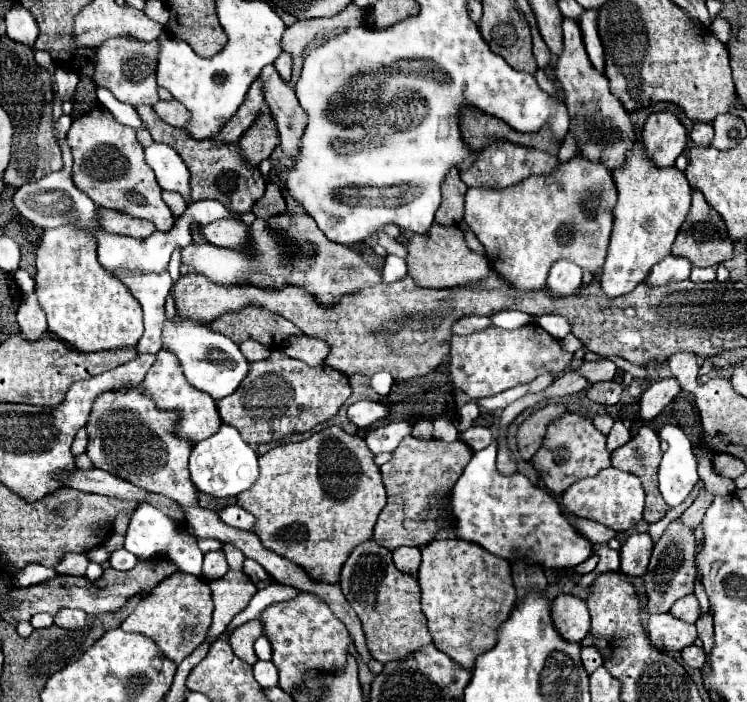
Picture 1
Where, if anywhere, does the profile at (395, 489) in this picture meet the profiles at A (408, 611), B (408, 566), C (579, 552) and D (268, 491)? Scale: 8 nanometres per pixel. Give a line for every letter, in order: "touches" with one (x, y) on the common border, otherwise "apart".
A: touches (381, 545)
B: touches (406, 546)
C: touches (451, 490)
D: touches (385, 502)

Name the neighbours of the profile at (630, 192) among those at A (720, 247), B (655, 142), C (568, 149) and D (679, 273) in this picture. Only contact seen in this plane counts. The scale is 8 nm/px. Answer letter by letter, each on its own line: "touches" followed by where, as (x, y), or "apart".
A: touches (683, 220)
B: touches (651, 157)
C: apart
D: touches (655, 264)

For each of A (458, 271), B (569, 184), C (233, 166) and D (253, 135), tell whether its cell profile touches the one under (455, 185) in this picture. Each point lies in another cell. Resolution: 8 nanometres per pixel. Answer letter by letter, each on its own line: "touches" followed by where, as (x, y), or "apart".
A: touches (445, 225)
B: touches (464, 202)
C: apart
D: apart

